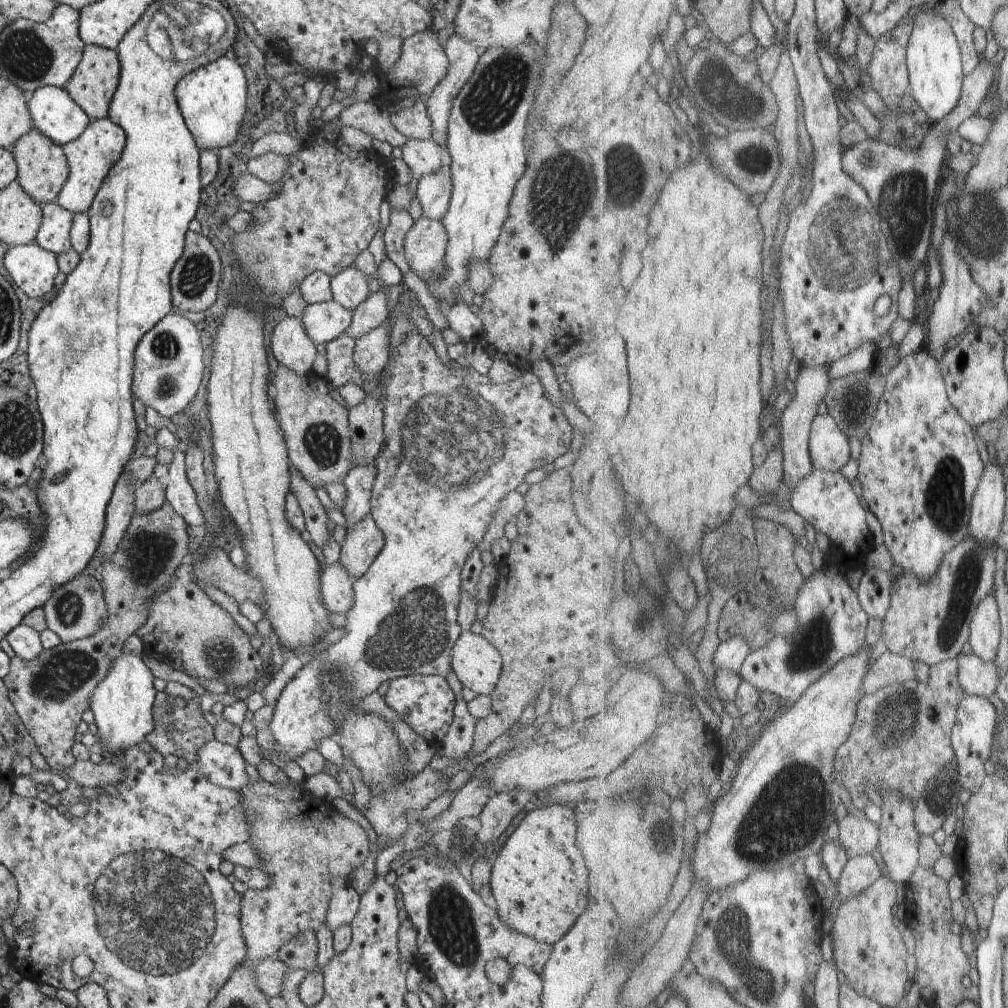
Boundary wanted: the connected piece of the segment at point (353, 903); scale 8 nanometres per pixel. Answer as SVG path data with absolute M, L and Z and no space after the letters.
M334 878L334 898L330 898L326 912L326 923L332 932L340 926L348 926L360 908L360 897L349 881Z

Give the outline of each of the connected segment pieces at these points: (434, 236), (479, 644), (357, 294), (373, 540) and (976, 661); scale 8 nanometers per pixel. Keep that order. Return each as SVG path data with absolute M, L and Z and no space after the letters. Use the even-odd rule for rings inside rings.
M424 215L415 220L406 233L405 255L409 267L425 282L430 275L441 273L447 240L441 221Z
M461 631L451 650L451 668L463 686L478 695L488 695L495 689L503 667L498 649L482 634Z
M352 265L342 272L338 271L330 281L333 300L346 310L353 311L368 298L370 277Z
M368 514L360 522L356 522L356 526L347 530L346 540L341 545L339 562L353 580L362 578L380 555L385 544L383 531L378 530L378 524Z
M968 650L960 656L960 684L969 695L992 696L1003 681L1000 664L986 662L982 656Z

